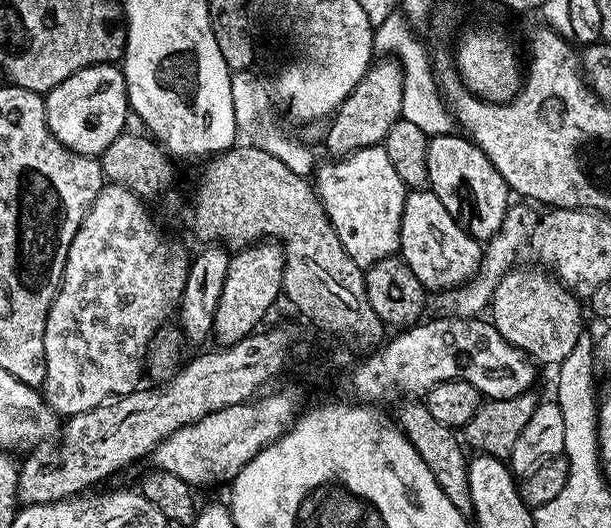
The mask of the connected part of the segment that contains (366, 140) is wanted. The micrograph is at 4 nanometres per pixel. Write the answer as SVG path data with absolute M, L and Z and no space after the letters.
M378 58L360 78L360 82L344 98L344 102L332 114L334 120L326 132L326 148L334 158L351 156L356 150L379 147L385 141L388 130L401 117L401 92L404 90L402 68L394 58Z

